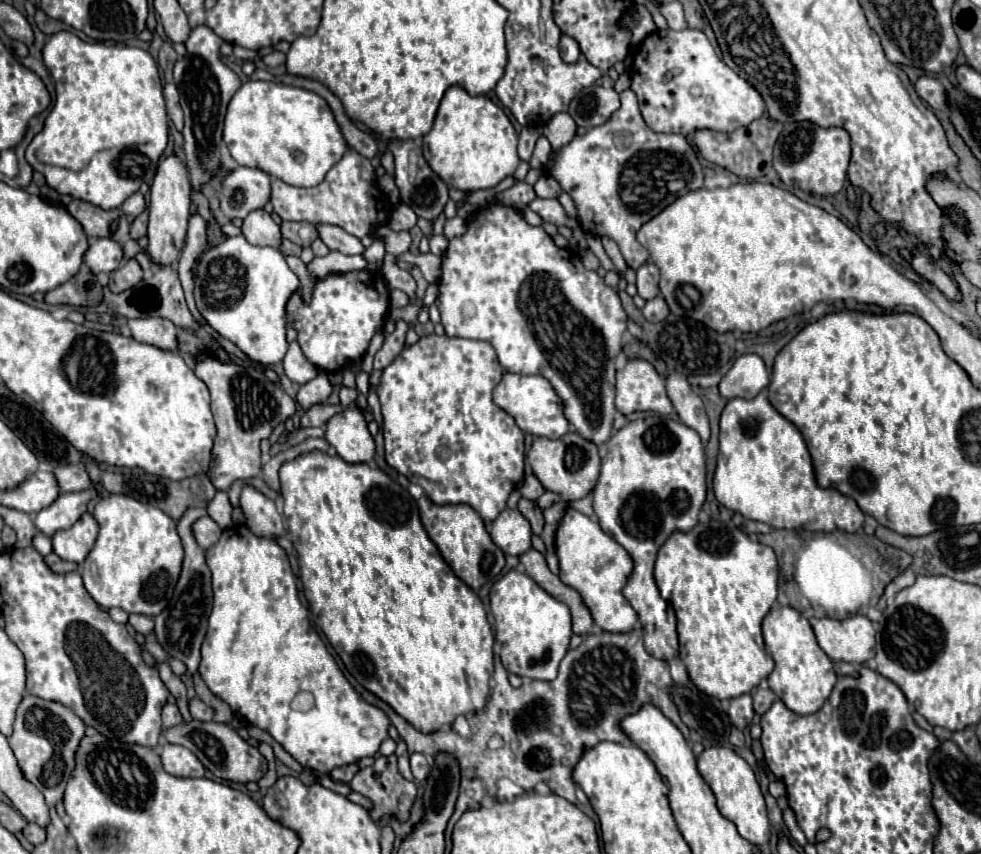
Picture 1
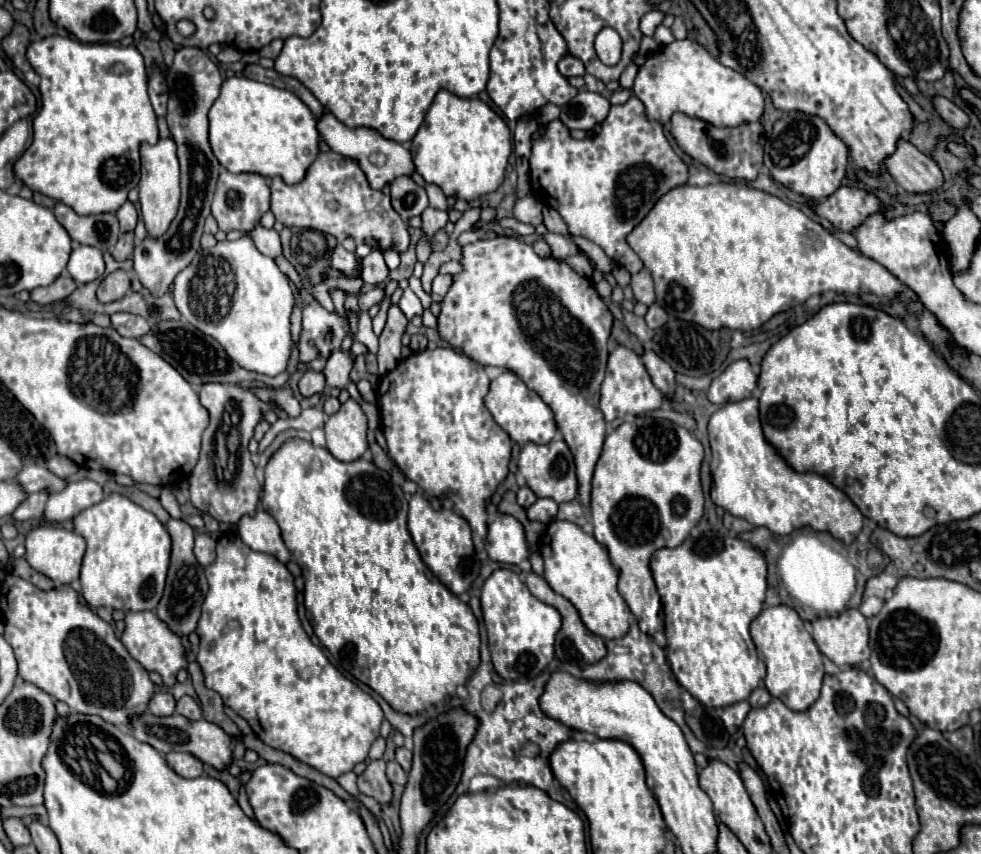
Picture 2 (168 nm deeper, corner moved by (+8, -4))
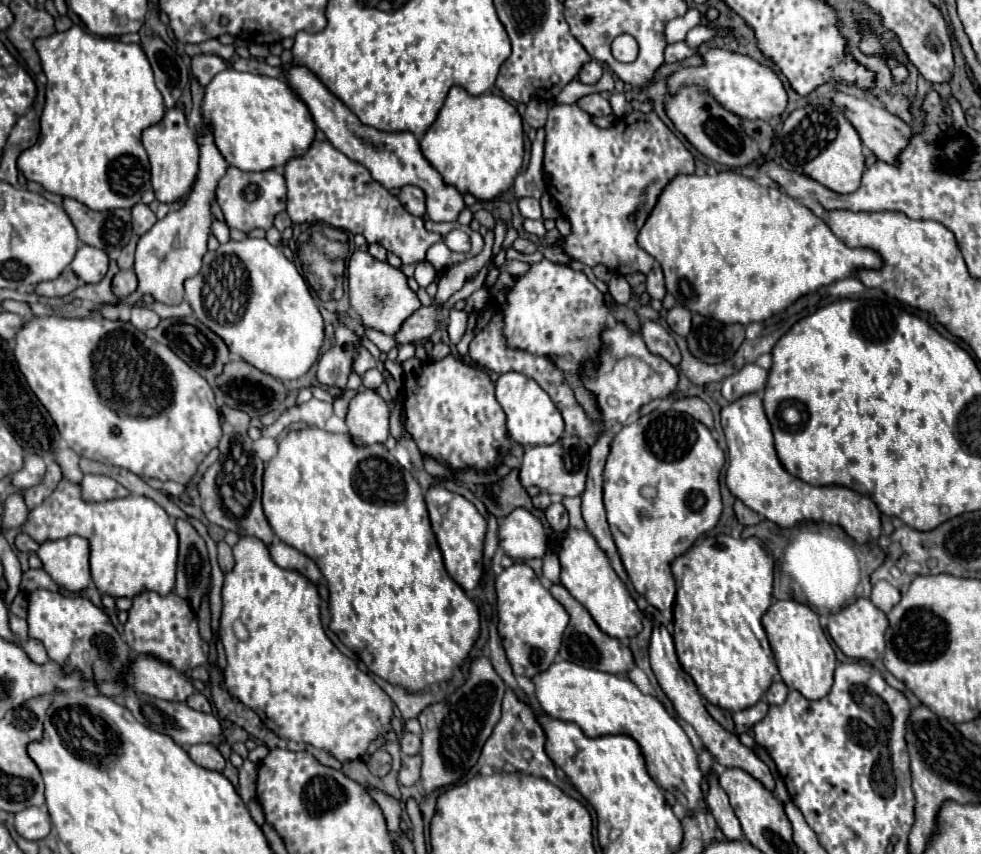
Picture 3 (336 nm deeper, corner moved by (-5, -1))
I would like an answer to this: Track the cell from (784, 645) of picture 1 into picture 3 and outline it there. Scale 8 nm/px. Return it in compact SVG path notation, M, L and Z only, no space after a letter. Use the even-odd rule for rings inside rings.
M776 601L764 613L762 627L768 635L778 671L786 687L800 691L810 701L826 697L832 689L836 655L818 623L818 615L808 605L802 605L798 601Z

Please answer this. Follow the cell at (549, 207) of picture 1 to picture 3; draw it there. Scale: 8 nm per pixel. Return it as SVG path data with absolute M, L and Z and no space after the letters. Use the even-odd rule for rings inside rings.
M522 197L522 199L518 199L518 209L520 209L522 217L526 217L526 219L542 219L542 209L540 209L538 199Z

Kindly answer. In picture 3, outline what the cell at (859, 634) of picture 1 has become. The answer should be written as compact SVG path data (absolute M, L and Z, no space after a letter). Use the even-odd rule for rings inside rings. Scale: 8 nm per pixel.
M858 599L854 605L828 617L828 633L840 651L850 659L874 661L884 655L884 633L888 629L886 615L872 605L870 599Z

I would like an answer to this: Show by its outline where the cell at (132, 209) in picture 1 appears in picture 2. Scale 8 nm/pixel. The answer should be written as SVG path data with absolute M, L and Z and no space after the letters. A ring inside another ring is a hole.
M127 200L119 210L117 210L117 218L121 222L121 232L133 232L135 224L137 224L137 210L135 206Z

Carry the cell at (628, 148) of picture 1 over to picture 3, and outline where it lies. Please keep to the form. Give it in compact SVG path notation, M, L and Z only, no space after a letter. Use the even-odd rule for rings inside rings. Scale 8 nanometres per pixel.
M554 105L548 113L548 121L546 121L546 147L544 147L544 171L548 175L548 193L556 199L558 207L560 207L560 213L572 223L572 235L566 237L566 243L562 245L576 261L588 265L588 267L594 267L598 263L606 265L610 271L618 273L618 275L630 275L630 273L648 273L654 265L654 259L638 247L636 243L636 237L638 237L638 231L642 229L642 225L646 223L648 215L652 213L652 209L656 207L658 203L658 197L660 193L666 189L666 185L676 177L676 175L692 175L694 173L694 157L692 153L684 147L684 143L662 123L662 119L656 115L656 111L650 111L650 113L642 113L642 111L632 111L630 115L626 117L620 117L610 129L598 129L592 121L590 121L590 115L584 113L578 105Z

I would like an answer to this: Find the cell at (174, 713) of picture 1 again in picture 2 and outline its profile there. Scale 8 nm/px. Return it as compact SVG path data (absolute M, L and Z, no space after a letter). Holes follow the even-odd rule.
M157 690L149 700L149 712L155 716L171 716L175 712L175 698L167 690Z

